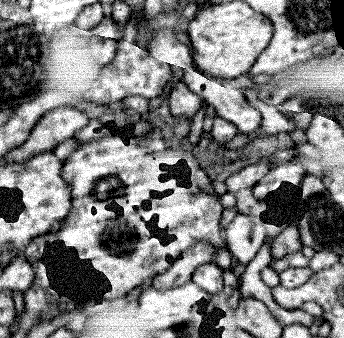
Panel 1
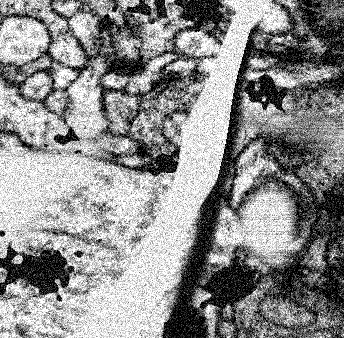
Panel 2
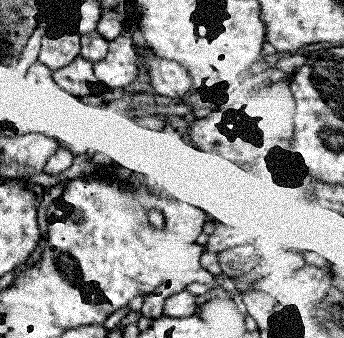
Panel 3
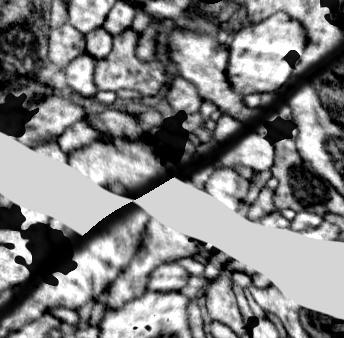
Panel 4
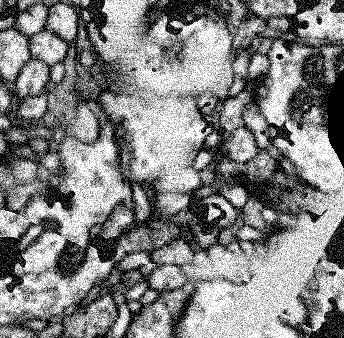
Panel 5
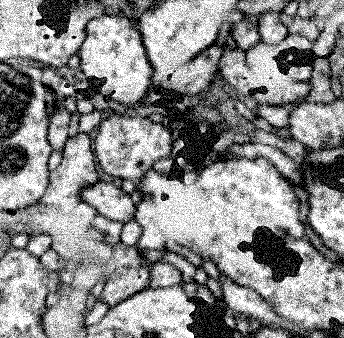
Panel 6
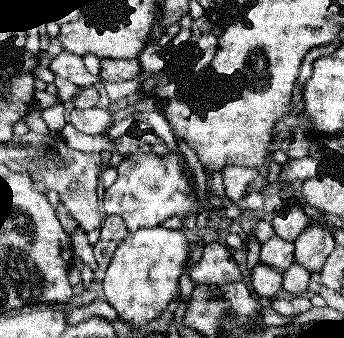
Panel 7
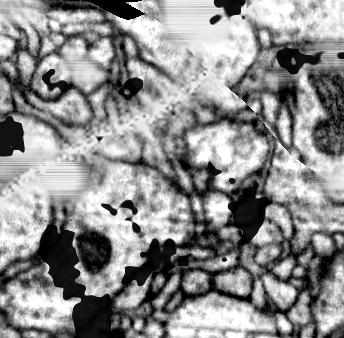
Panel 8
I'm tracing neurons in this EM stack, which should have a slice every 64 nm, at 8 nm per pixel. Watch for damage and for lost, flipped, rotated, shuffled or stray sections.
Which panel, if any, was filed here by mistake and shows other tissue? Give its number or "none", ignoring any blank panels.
2

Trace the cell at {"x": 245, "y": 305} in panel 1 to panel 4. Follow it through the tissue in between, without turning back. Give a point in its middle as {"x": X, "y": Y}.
{"x": 222, "y": 304}

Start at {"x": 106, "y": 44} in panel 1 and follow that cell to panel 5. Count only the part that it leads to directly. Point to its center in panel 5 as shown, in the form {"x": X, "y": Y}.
{"x": 45, "y": 46}

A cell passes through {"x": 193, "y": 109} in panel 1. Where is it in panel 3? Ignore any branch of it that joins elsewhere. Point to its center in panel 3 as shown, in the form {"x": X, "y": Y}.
{"x": 170, "y": 79}

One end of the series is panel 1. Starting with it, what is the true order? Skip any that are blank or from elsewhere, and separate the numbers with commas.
1, 4, 3, 6, 8, 7, 5

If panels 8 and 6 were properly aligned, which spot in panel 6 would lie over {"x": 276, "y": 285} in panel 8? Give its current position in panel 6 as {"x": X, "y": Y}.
{"x": 88, "y": 282}

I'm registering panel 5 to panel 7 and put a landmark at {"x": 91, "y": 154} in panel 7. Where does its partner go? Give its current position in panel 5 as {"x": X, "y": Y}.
{"x": 217, "y": 175}

